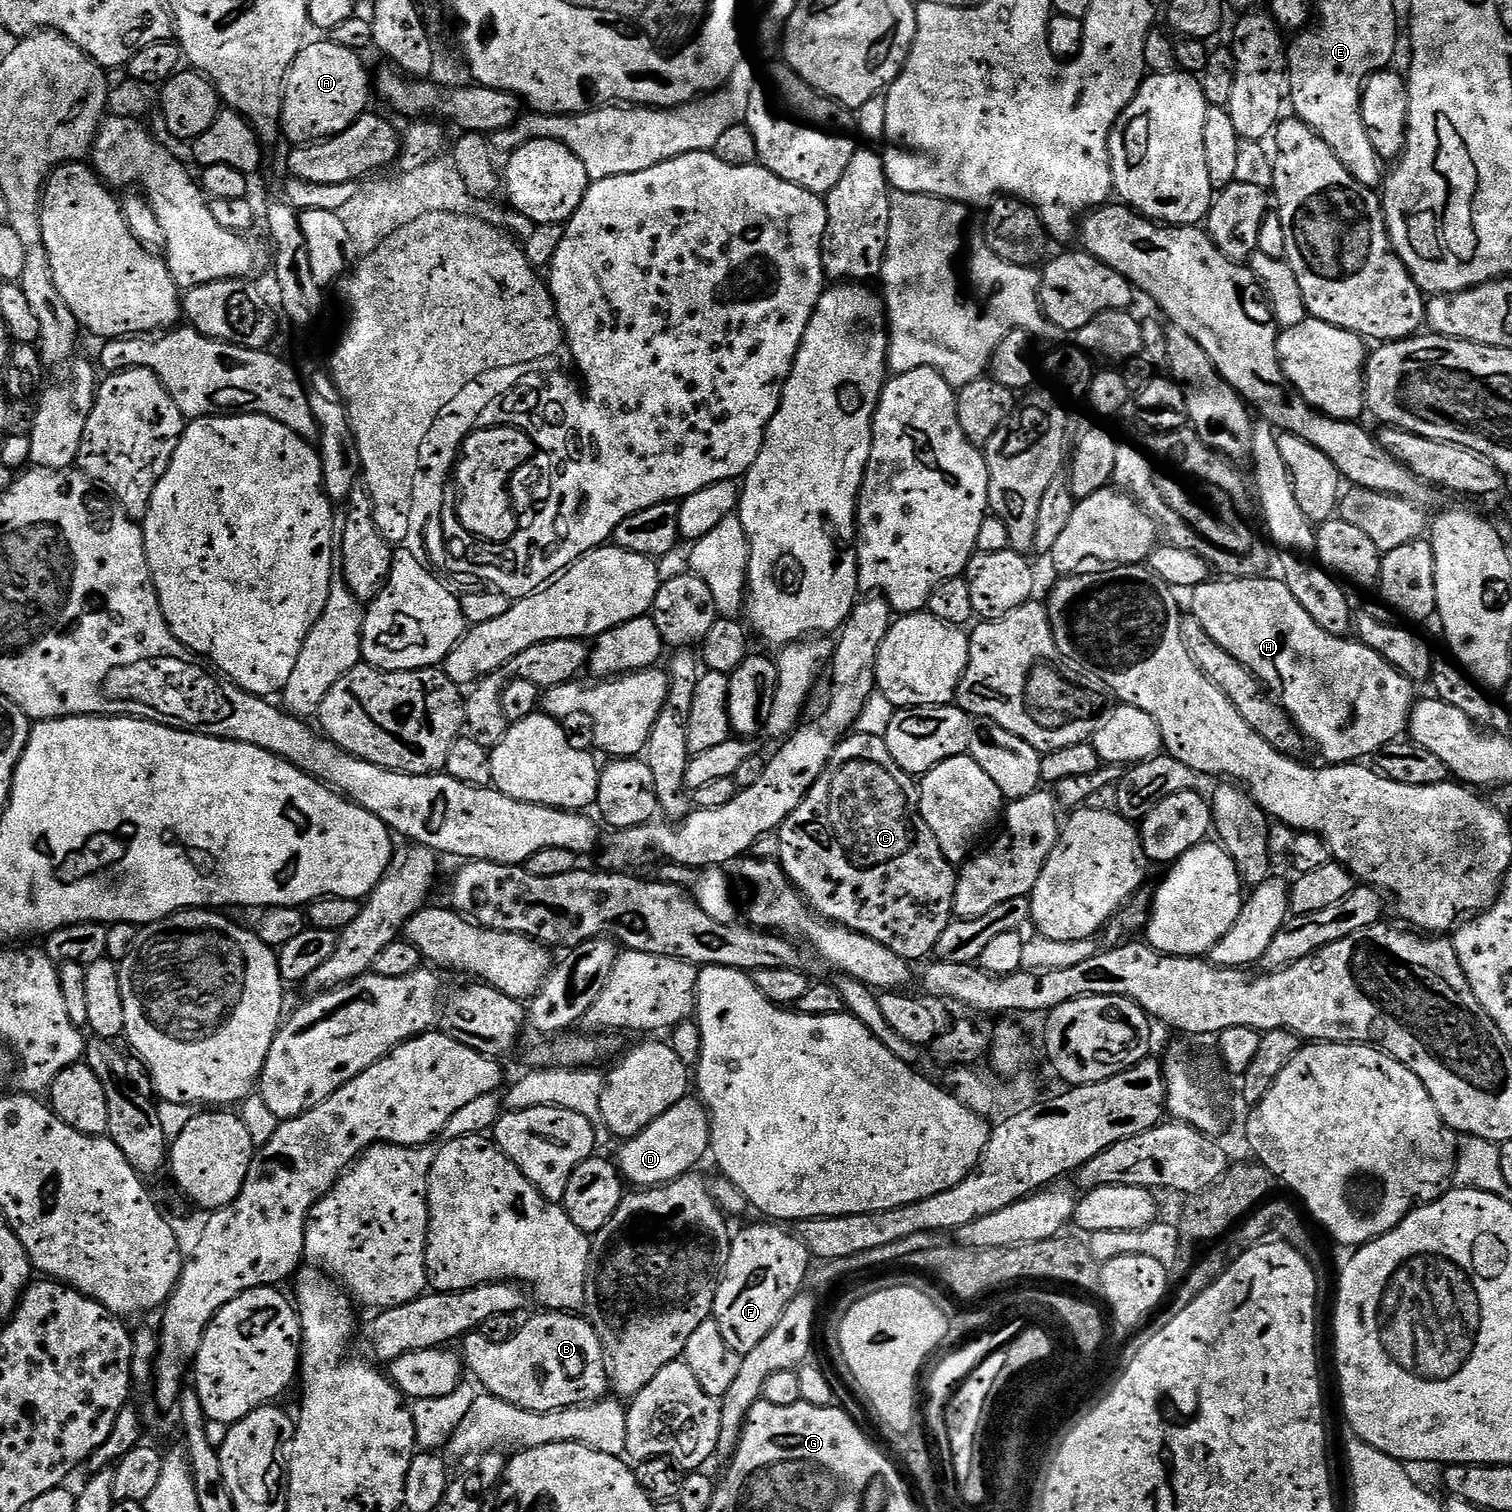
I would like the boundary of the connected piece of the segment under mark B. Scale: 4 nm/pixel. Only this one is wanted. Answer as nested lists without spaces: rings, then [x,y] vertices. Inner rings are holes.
[[[544,1310],[539,1314],[541,1316],[532,1316],[525,1324],[521,1323],[515,1334],[501,1344],[490,1342],[478,1330],[463,1337],[462,1364],[467,1371],[468,1368],[472,1371],[471,1379],[487,1395],[531,1412],[553,1412],[559,1408],[574,1408],[605,1399],[610,1392],[608,1367],[604,1361],[602,1342],[598,1342],[598,1334],[594,1334],[591,1324],[583,1315],[570,1312]]]

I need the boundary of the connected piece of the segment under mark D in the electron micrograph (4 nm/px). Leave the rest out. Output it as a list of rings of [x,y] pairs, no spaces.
[[[685,1098],[670,1106],[662,1118],[650,1122],[646,1130],[623,1141],[620,1153],[614,1156],[621,1177],[637,1189],[657,1188],[679,1176],[689,1175],[703,1156],[707,1157],[712,1143],[712,1126],[708,1109],[696,1098]]]

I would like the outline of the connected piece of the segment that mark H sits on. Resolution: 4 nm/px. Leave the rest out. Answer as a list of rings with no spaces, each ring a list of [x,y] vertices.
[[[1215,578],[1209,579],[1207,582],[1199,584],[1191,589],[1192,608],[1190,615],[1200,624],[1201,630],[1206,633],[1212,641],[1216,643],[1222,650],[1226,650],[1226,654],[1230,654],[1242,666],[1250,669],[1253,676],[1260,681],[1261,685],[1278,701],[1281,708],[1287,712],[1292,719],[1292,723],[1296,725],[1301,737],[1305,741],[1308,740],[1312,744],[1316,744],[1316,748],[1325,756],[1329,765],[1351,764],[1353,762],[1363,761],[1363,756],[1368,758],[1375,757],[1376,753],[1387,749],[1399,736],[1405,735],[1408,727],[1408,715],[1412,713],[1412,705],[1414,703],[1414,695],[1412,696],[1413,681],[1407,680],[1392,664],[1385,662],[1379,654],[1374,650],[1370,650],[1364,644],[1353,642],[1348,638],[1337,638],[1328,636],[1318,626],[1310,614],[1306,614],[1306,610],[1302,610],[1302,606],[1298,606],[1298,598],[1294,598],[1294,594],[1290,594],[1290,590],[1284,585],[1283,579],[1268,580],[1269,578]]]

